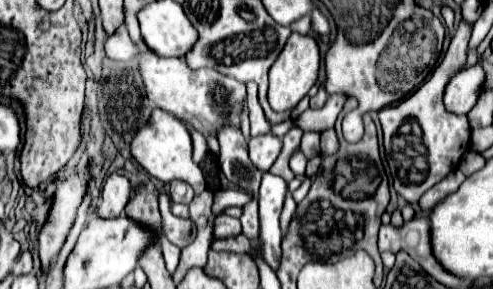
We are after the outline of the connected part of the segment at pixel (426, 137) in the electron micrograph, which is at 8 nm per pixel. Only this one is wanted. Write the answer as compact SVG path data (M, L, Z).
M465 20L459 22L455 36L449 44L449 50L443 62L435 68L433 76L409 98L399 102L397 106L387 106L379 112L383 138L385 138L385 156L389 162L389 170L393 176L395 192L405 198L409 204L417 204L419 198L437 182L441 182L449 172L453 172L461 160L461 156L469 150L469 122L467 116L457 116L445 110L443 106L443 90L449 78L461 70L467 58L467 42L471 36L471 24Z

